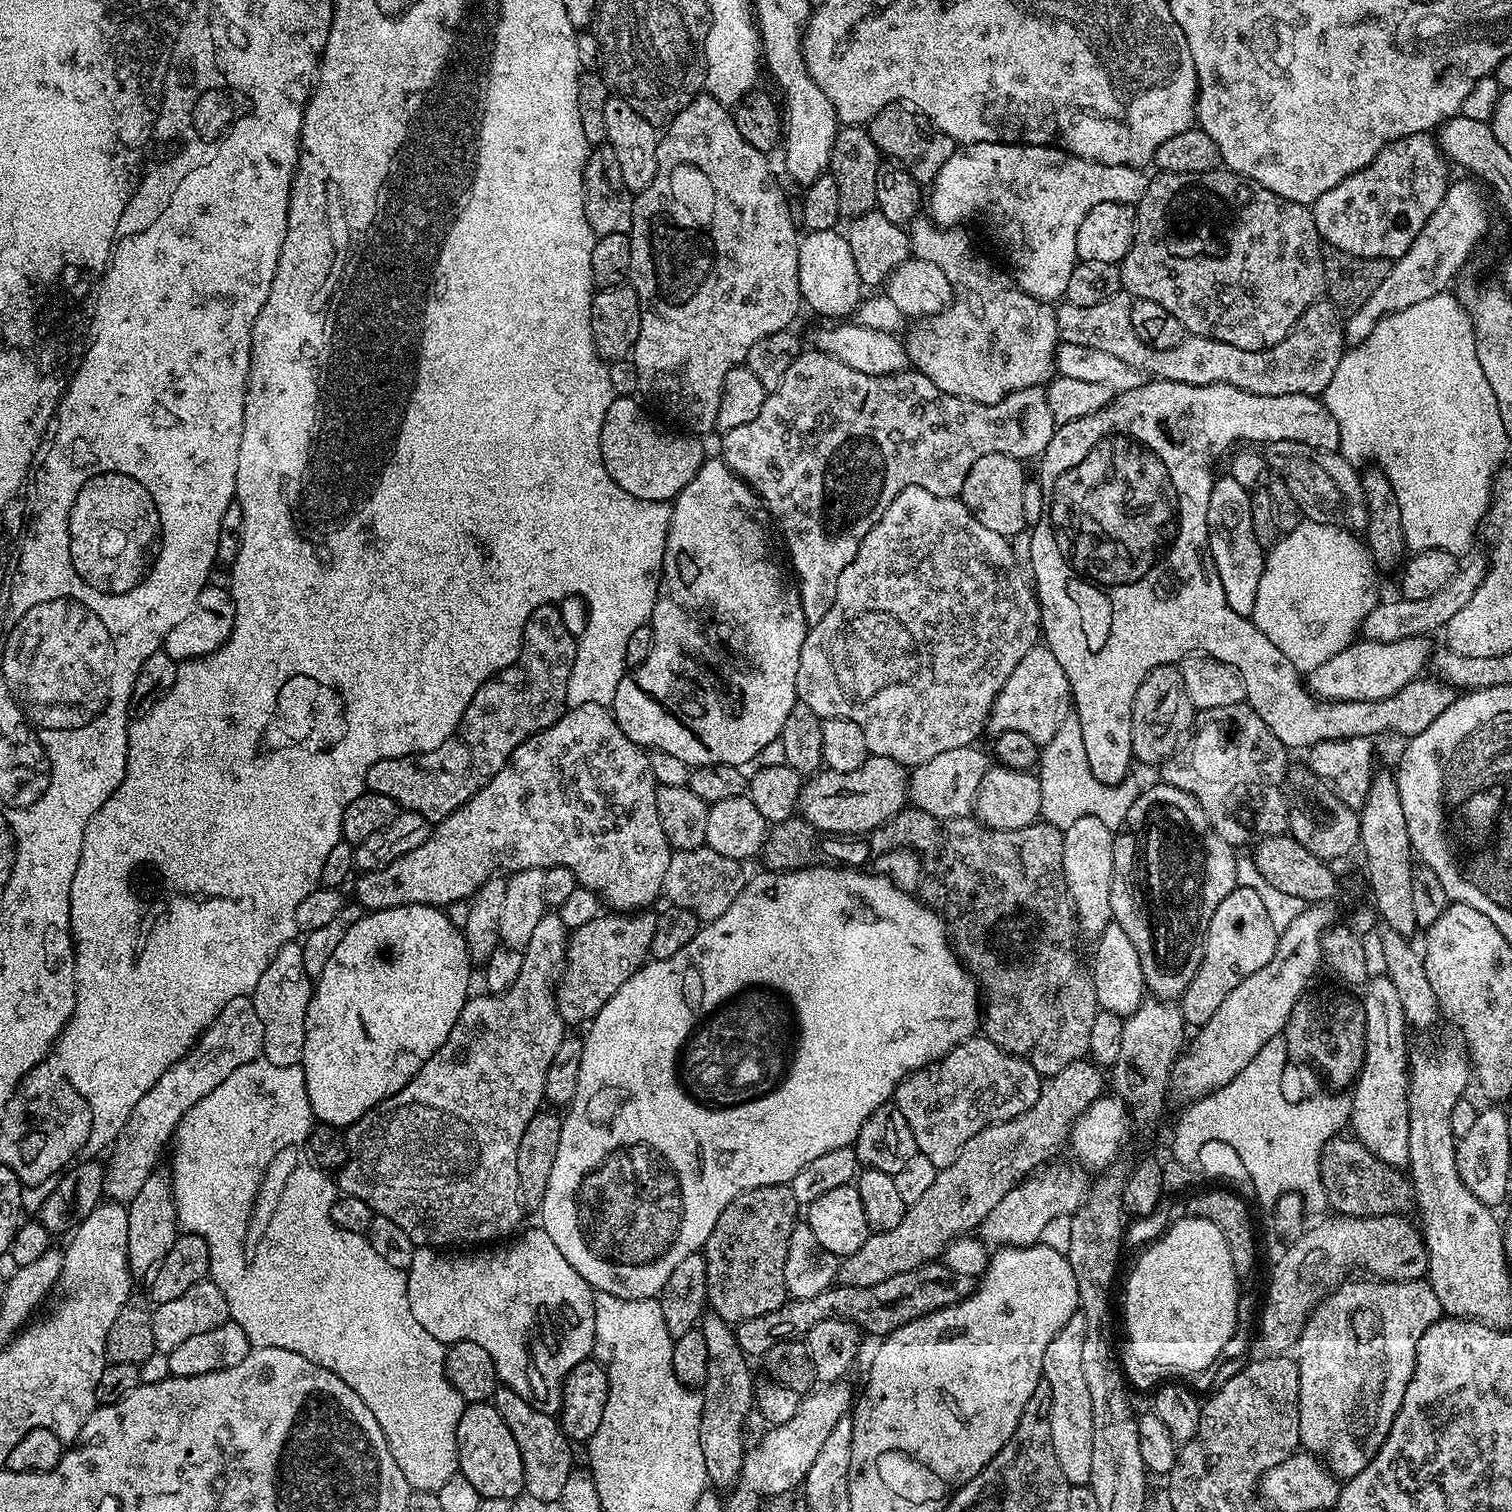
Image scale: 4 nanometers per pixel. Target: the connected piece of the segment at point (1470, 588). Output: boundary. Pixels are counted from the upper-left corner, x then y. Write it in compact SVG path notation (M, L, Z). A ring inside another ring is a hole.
M1475 556L1468 558L1473 558L1473 560L1465 559L1457 567L1450 582L1446 586L1442 586L1437 593L1430 594L1430 598L1418 598L1417 600L1395 598L1396 600L1388 600L1385 604L1384 601L1377 603L1376 608L1370 610L1370 614L1366 614L1364 619L1363 639L1374 642L1398 642L1402 638L1428 636L1433 634L1432 632L1439 633L1447 628L1450 618L1454 618L1454 614L1458 614L1458 610L1462 610L1460 600L1470 602L1470 598L1474 598L1474 590L1478 590L1478 586L1483 582L1484 575L1487 574L1490 567L1489 561L1486 562L1482 557Z

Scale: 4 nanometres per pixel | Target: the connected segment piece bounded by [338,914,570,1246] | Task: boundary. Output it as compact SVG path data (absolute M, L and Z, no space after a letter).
M545 914L534 926L534 934L530 934L528 944L524 949L522 958L522 970L518 970L518 978L514 986L508 991L499 994L473 995L462 1006L462 1014L458 1014L458 1022L454 1022L454 1030L442 1042L442 1046L418 1070L418 1074L398 1094L378 1102L358 1122L348 1125L346 1129L346 1143L348 1146L348 1157L338 1173L338 1188L343 1195L362 1198L373 1213L378 1216L390 1218L390 1222L402 1226L412 1243L417 1246L452 1246L448 1244L468 1244L464 1246L480 1246L483 1240L496 1242L501 1238L508 1238L521 1227L520 1219L526 1213L524 1198L520 1194L520 1179L518 1178L518 1142L522 1142L522 1133L526 1126L530 1126L530 1118L541 1111L545 1103L544 1087L546 1086L546 1074L550 1069L550 1062L557 1053L559 1044L566 1037L566 1025L556 1009L556 998L554 995L554 981L559 977L564 963L564 951L568 948L569 929L564 927L562 918L557 914Z

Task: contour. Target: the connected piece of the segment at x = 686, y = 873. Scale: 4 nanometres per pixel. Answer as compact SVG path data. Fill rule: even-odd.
M707 846L689 852L673 851L670 866L666 866L663 895L669 896L675 907L693 912L702 922L716 920L730 910L730 902L744 888L746 875L740 868L741 861L726 858L726 854L718 854L718 850Z

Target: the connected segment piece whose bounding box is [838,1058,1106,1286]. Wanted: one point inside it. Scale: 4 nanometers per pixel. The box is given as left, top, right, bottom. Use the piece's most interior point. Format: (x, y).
(1001, 1156)

